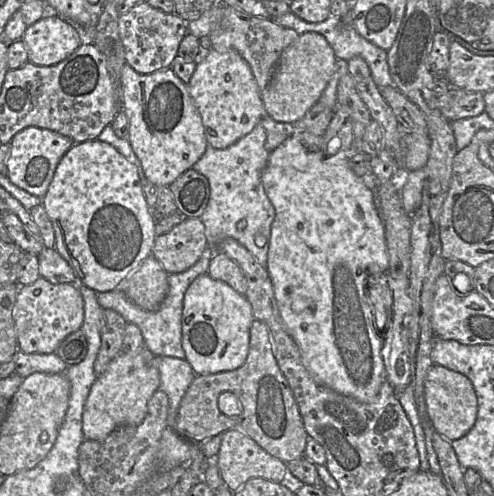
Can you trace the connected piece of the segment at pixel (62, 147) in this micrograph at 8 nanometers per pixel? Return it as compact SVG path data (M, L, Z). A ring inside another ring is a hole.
M34 126L22 129L10 142L8 178L19 188L43 198L60 159L74 143L71 138L49 129Z

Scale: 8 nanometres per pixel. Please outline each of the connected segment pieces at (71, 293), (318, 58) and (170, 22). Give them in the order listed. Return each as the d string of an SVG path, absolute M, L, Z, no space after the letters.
M40 276L32 284L19 286L13 318L18 350L24 353L54 353L66 336L82 327L84 300L77 284L53 284Z
M305 32L281 53L269 84L262 90L265 113L275 121L293 124L319 100L335 70L336 56L326 38Z
M142 1L118 18L118 29L126 63L140 74L171 68L187 23L175 13L165 13Z

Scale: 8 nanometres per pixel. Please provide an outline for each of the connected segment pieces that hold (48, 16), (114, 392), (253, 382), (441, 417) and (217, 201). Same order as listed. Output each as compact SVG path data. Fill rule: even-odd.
M47 12L40 20L26 28L21 40L27 49L29 62L39 66L53 66L75 52L83 42L83 37L74 23L53 12Z
M144 346L134 353L119 353L94 381L83 409L85 439L100 441L124 425L139 425L145 418L148 401L160 386L156 356Z
M254 319L251 324L249 352L245 363L231 371L196 375L185 392L176 415L175 431L180 436L193 441L204 442L230 429L244 432L266 452L285 463L305 456L308 434L299 407L287 379L277 364L268 327L257 319ZM224 392L233 393L239 400L241 404L239 416L228 417L219 410L218 399Z
M432 365L424 381L427 417L434 429L449 442L466 435L477 417L477 397L471 381L463 374L441 365Z
M258 123L250 133L225 149L216 149L208 144L203 156L192 166L207 178L210 186L210 198L200 217L205 226L208 247L217 249L223 239L233 238L242 244L262 267L267 267L271 226L275 218L275 208L265 193L261 179L270 153L266 150L265 142L265 129Z

